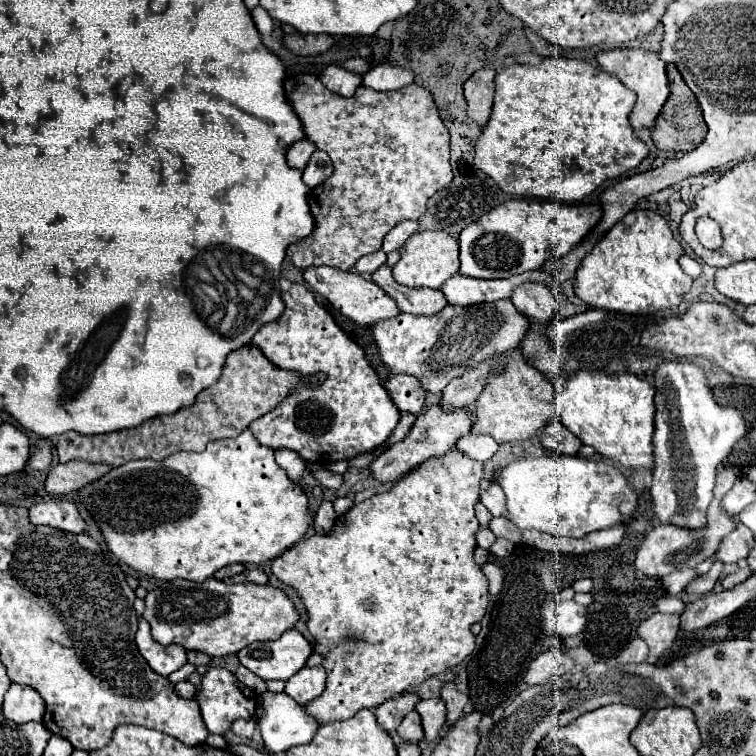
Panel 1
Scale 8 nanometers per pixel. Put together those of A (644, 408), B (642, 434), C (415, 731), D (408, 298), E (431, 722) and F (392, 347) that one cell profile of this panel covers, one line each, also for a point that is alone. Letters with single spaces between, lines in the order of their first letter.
A B
C
D
E
F

